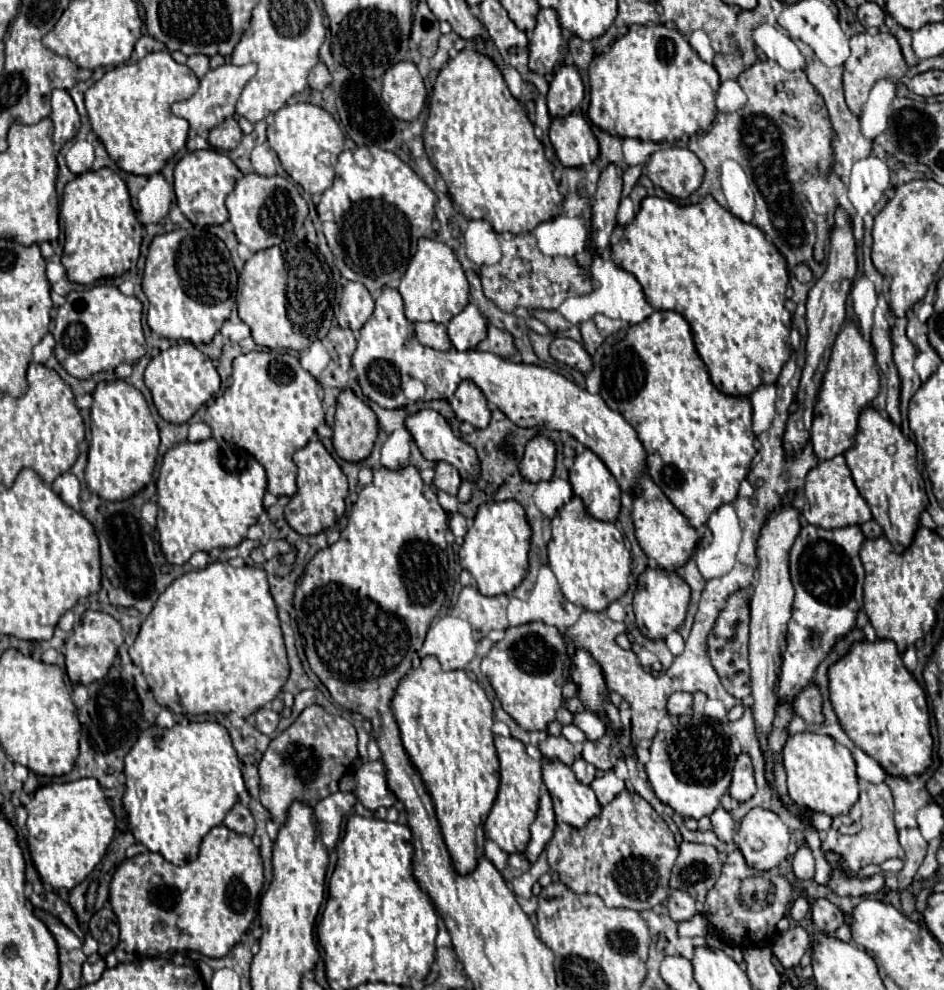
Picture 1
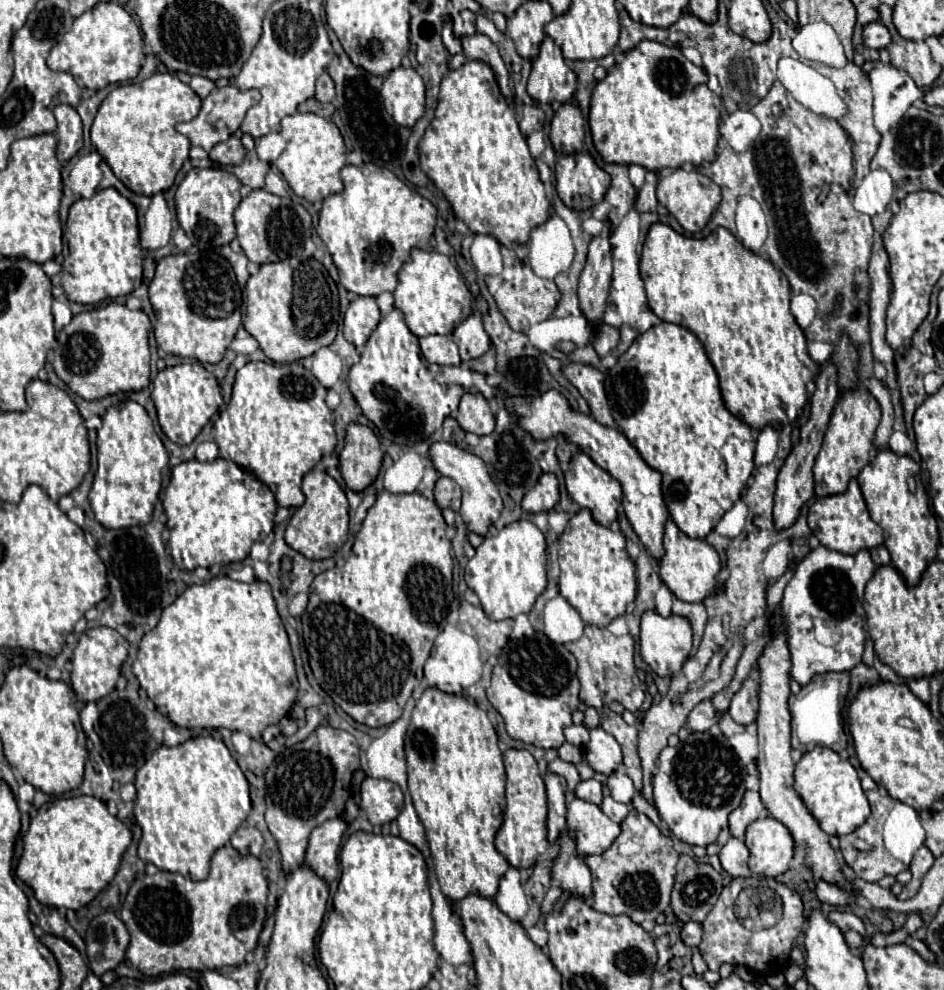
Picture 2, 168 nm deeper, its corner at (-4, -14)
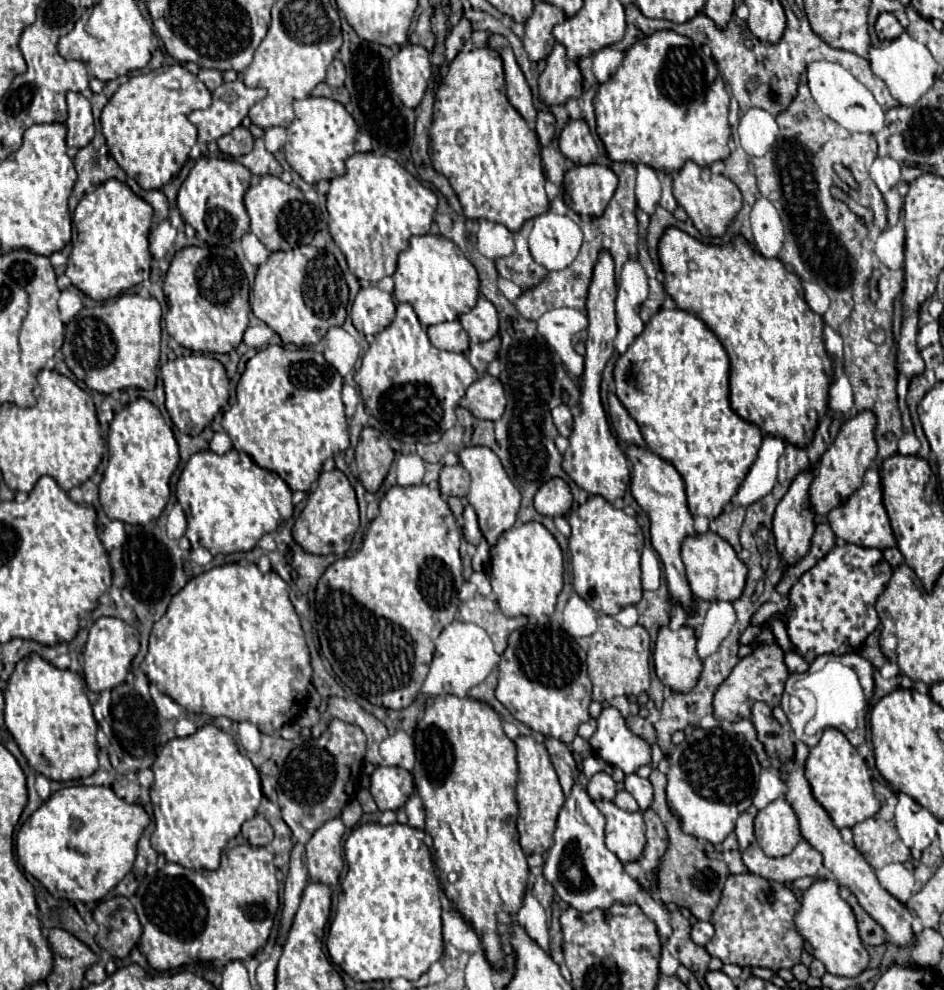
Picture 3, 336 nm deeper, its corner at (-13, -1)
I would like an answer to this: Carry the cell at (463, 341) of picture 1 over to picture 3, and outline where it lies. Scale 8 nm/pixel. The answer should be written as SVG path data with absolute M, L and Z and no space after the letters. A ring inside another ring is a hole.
M480 296L470 312L460 314L460 324L468 332L472 344L486 342L498 334L498 312L490 300Z

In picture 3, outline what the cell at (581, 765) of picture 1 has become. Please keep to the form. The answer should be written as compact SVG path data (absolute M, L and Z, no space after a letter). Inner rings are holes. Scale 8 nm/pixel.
M598 772L588 780L586 786L592 800L612 800L616 796L616 784L606 772Z

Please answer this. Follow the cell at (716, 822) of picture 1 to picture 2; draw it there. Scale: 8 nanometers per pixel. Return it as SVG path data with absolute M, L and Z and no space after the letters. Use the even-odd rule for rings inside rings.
M729 839L727 845L719 851L719 859L723 869L731 875L731 877L749 877L751 871L747 867L747 857L749 857L749 849L741 839Z

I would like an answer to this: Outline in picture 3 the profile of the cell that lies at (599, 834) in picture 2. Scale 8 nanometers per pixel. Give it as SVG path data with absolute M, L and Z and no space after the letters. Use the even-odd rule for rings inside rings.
M598 800L594 804L606 818L606 848L622 862L640 858L646 842L642 814L626 812L608 800Z

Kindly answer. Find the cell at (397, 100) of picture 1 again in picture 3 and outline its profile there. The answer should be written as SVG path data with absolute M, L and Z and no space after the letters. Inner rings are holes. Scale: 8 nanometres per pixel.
M408 44L390 60L390 84L404 106L416 108L432 76L430 52L422 46Z

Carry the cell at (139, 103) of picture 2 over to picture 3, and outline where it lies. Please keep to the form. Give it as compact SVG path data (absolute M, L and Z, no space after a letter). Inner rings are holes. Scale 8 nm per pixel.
M162 66L158 70L152 70L148 74L130 76L124 84L118 86L114 96L108 100L100 114L102 134L106 138L106 146L110 156L118 162L118 166L132 176L144 190L158 190L164 184L170 182L172 176L176 176L184 162L190 156L190 148L196 144L196 126L188 120L188 114L194 110L208 108L212 102L210 90L204 86L204 82L198 80L198 76L190 74L184 66Z

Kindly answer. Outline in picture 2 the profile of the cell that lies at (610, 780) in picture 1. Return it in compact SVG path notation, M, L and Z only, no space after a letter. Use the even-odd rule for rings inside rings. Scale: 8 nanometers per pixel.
M605 797L603 803L601 803L601 811L603 811L609 819L613 819L615 823L621 823L621 821L627 817L629 807L623 805L623 803L617 803L613 797Z

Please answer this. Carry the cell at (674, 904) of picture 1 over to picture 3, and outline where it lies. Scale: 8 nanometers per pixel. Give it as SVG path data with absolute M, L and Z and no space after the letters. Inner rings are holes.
M694 920L690 936L692 936L692 940L696 944L706 946L706 942L712 938L712 934L714 934L714 926L710 922L706 922L706 920Z

